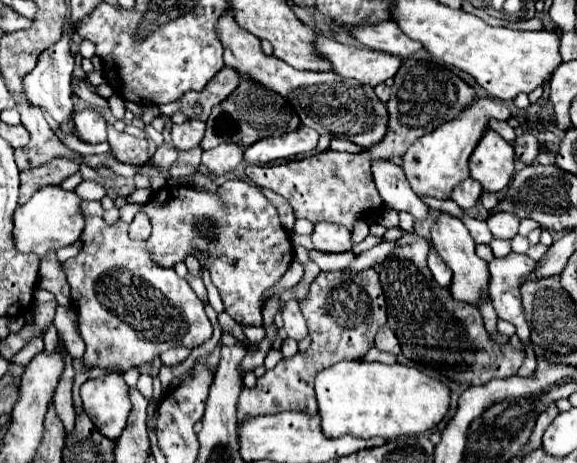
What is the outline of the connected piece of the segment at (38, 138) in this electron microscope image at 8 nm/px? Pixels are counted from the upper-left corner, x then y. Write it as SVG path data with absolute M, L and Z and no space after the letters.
M20 103L18 107L22 115L22 125L30 131L30 143L24 149L16 149L16 165L20 171L28 171L32 167L42 167L52 159L68 158L78 163L86 163L80 153L68 149L50 129L40 109L28 107L28 103Z

